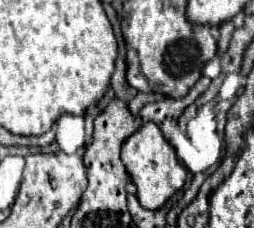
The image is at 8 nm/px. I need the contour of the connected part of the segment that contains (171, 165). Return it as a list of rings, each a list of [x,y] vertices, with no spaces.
[[[154,122],[142,124],[124,144],[122,144],[122,162],[136,184],[138,200],[144,208],[160,208],[174,192],[184,186],[186,166],[178,160],[172,144],[164,138],[160,128]]]

